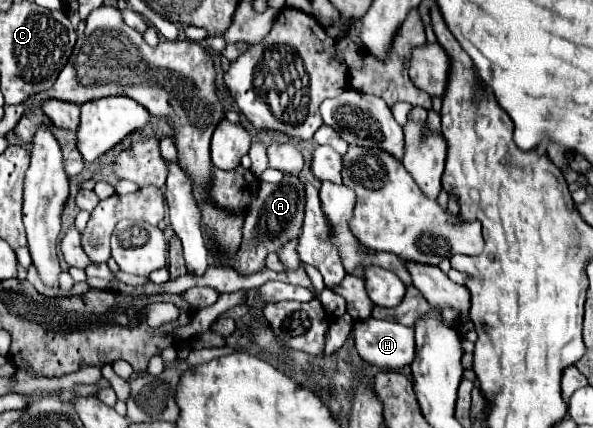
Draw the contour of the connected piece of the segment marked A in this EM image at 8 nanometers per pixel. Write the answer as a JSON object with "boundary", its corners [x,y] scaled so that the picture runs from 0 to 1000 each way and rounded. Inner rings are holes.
{"boundary":[[[481,409],[474,428],[437,428],[433,465],[427,470],[427,484],[420,484],[413,526],[410,526],[410,563],[406,577],[393,605],[393,629],[406,643],[433,638],[447,624],[447,596],[467,591],[477,568],[504,554],[508,526],[511,526],[511,498],[514,498],[514,437],[504,418],[494,409]]]}

